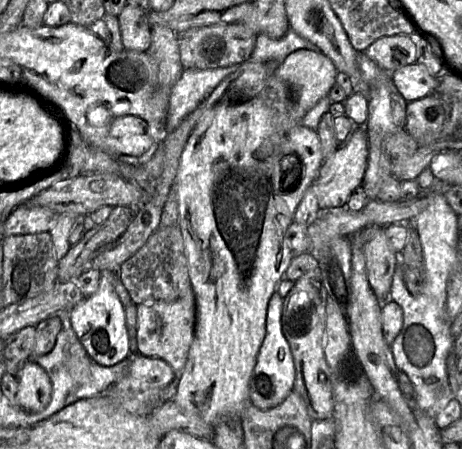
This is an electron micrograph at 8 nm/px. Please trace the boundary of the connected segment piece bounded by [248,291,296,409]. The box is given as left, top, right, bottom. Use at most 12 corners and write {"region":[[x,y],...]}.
{"region":[[284,298],[269,300],[266,335],[249,381],[248,402],[280,405],[294,388],[282,330]]}

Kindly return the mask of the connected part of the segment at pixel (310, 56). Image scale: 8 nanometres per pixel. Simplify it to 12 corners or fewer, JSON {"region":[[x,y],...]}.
{"region":[[297,50],[272,74],[294,90],[305,114],[336,83],[320,51]]}

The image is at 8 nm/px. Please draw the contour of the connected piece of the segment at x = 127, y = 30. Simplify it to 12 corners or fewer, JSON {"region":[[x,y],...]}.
{"region":[[127,3],[118,16],[124,48],[147,51],[147,10]]}

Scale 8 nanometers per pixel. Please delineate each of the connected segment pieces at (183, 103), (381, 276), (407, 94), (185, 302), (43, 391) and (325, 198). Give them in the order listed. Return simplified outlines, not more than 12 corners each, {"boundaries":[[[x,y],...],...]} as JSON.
{"boundaries":[[[231,65],[184,70],[170,93],[174,130],[222,81]],[[385,227],[363,248],[367,280],[379,302],[389,297],[397,265]],[[417,62],[391,74],[408,102],[435,90],[436,76]],[[192,287],[137,307],[137,352],[179,375],[196,323]],[[35,360],[17,374],[19,407],[39,413],[52,383]],[[357,125],[311,185],[321,211],[346,206],[367,168]]]}

